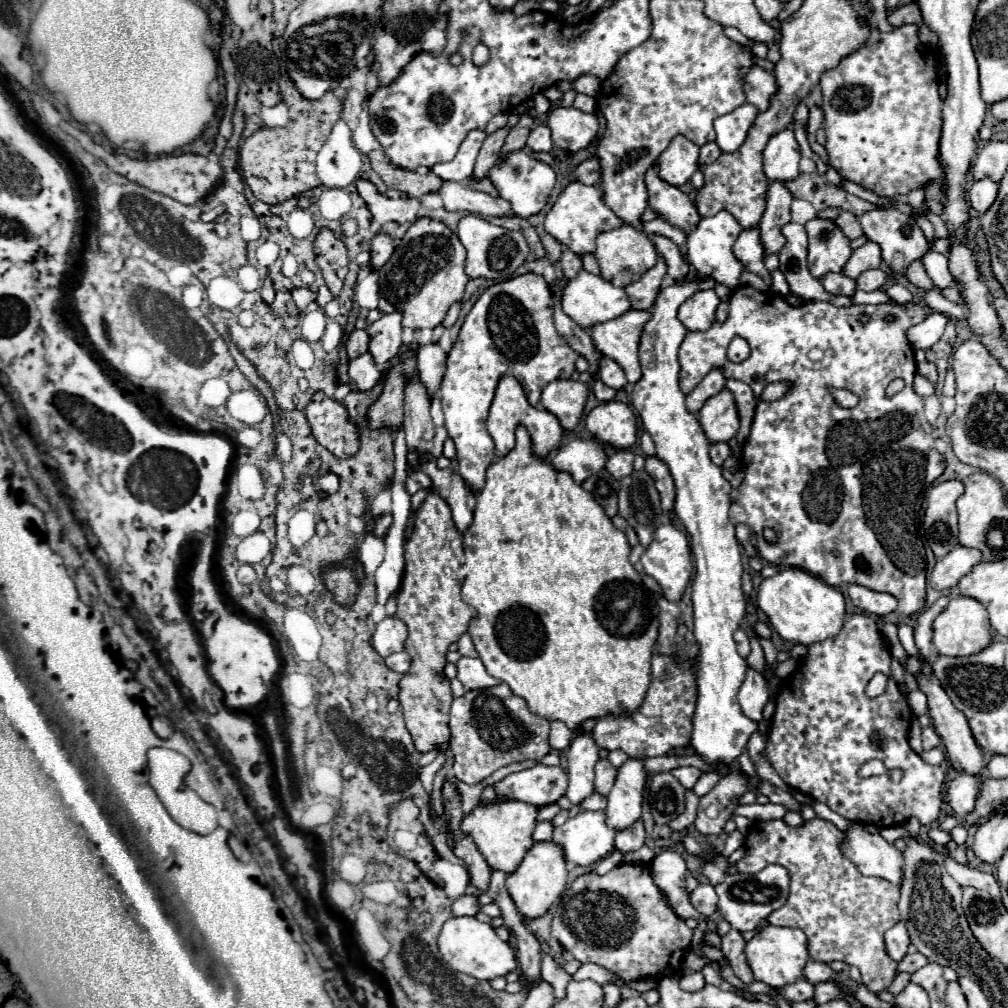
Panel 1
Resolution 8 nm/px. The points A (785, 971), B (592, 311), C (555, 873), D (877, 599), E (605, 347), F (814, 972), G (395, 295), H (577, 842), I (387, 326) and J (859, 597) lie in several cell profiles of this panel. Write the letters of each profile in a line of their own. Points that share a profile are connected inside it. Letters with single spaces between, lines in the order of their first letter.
A
B
C
D J
E
F
G
H
I

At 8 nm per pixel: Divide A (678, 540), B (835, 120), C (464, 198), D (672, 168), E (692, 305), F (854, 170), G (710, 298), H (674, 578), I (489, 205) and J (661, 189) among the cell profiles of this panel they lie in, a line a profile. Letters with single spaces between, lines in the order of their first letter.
A H
B F
C I
D
E G
J

